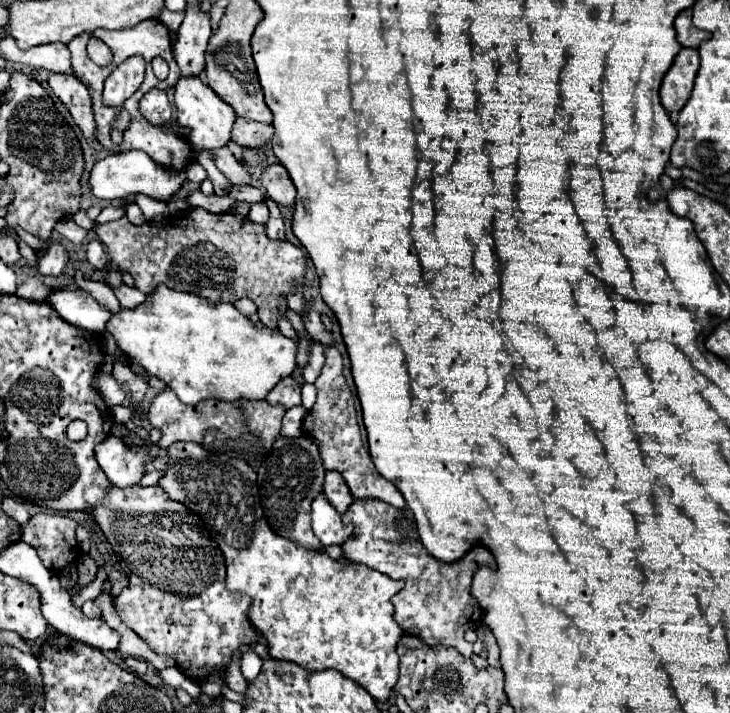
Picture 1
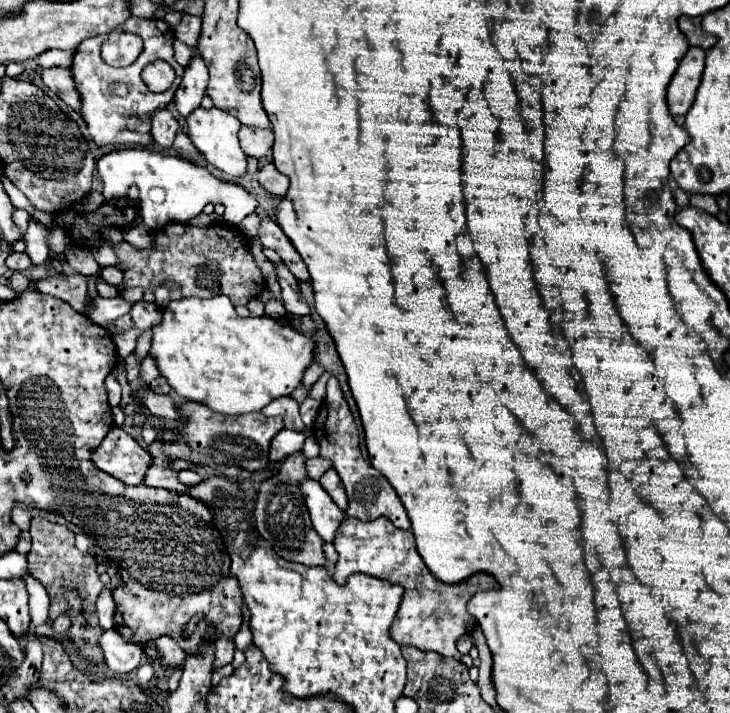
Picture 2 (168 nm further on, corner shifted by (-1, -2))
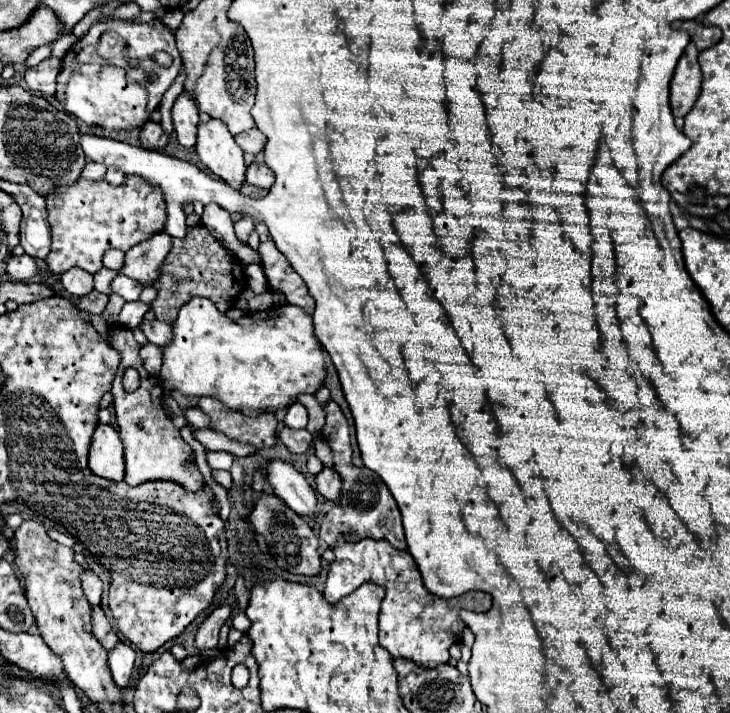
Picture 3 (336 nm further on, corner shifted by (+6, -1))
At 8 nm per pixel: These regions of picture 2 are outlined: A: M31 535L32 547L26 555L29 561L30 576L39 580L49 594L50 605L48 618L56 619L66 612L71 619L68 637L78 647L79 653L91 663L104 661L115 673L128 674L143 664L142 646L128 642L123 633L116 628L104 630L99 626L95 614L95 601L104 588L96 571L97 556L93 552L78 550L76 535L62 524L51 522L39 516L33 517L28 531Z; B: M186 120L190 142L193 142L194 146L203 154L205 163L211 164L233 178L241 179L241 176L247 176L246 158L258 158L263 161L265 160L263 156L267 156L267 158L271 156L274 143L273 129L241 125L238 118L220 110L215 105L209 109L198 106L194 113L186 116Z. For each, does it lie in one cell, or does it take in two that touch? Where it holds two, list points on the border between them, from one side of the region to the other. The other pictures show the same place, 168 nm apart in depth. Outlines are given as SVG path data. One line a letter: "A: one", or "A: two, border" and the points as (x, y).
A: two, border (104, 630), (97, 641), (97, 646), (104, 660)
B: two, border (242, 125), (238, 129), (237, 139), (242, 151), (248, 156)

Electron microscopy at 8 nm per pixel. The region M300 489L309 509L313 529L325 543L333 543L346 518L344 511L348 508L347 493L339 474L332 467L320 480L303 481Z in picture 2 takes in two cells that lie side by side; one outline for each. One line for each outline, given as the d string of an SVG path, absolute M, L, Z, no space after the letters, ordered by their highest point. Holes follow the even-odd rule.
M332 467L330 470L327 470L318 481L325 492L337 503L339 509L345 511L348 508L348 497L344 484L335 469Z
M305 480L301 483L300 489L304 503L309 509L313 529L325 543L333 543L346 514L325 492L318 480Z

